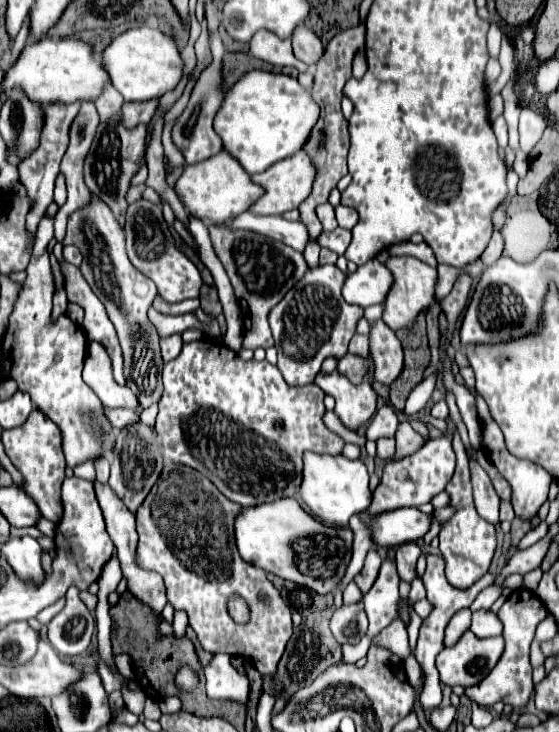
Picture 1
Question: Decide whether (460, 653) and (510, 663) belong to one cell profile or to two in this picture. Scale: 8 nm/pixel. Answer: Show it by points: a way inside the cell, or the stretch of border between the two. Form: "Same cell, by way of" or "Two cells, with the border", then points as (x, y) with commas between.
Two cells, with the border (466, 689), (480, 684), (489, 675), (489, 672), (496, 668), (497, 662), (505, 651), (505, 641), (502, 635)

